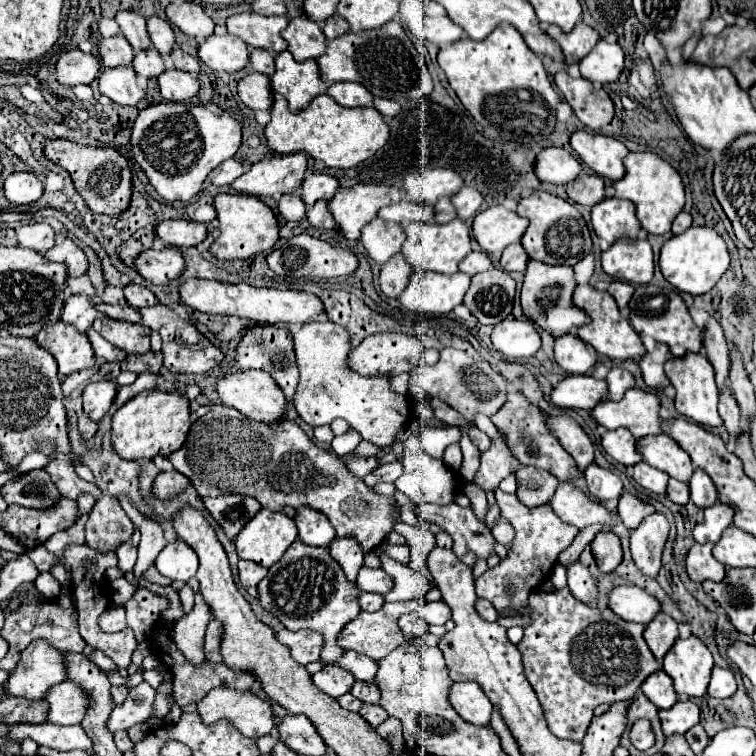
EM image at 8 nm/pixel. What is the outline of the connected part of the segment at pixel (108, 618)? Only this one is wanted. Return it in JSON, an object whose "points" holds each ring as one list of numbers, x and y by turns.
{"points":[[116,606,116,608,110,608,106,610,102,616,100,616,100,628,104,632,120,632,126,628,126,616,124,616,124,608,122,606]]}

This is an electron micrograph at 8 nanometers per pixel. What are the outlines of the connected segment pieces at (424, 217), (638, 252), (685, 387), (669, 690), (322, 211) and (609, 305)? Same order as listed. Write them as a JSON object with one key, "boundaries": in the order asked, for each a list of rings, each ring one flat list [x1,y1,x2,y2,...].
{"boundaries":[[[400,200,398,204,386,206,378,212,378,216,384,222,396,222,402,228,410,222,432,222,434,220,434,210,430,206,412,202,412,200]],[[616,240,602,252,602,270,630,284,648,284,654,276,648,240]],[[686,354,684,358,670,358,664,366,668,380,676,388,676,410,682,416,692,418,702,426,722,426,722,418,718,414,718,388,714,382,714,368,702,354]],[[660,670,660,672,654,672,654,676,648,676,642,684,642,692,648,696,648,700,652,704,656,704,660,710,666,710,670,706,674,706,680,696,676,694,674,686,672,686,672,678]],[[318,200,312,208,308,208,306,220,314,228,334,228,334,220,332,220,332,216,330,216,324,200]],[[578,286,576,292,574,292,574,304,592,318,590,324,578,328,578,336,586,344,592,344,598,354,604,354,604,356,618,360,618,362,636,360,642,354,646,354,646,348,644,348,640,336,634,332,630,322,620,314,614,298,608,292,600,292,600,290,594,290,590,286]]]}

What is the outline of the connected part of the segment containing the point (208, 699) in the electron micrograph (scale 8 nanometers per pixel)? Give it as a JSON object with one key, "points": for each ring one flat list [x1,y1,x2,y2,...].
{"points":[[228,688,210,690,198,704,204,724,228,720,242,736,260,738,276,728,268,700,260,700,252,692,230,692]]}

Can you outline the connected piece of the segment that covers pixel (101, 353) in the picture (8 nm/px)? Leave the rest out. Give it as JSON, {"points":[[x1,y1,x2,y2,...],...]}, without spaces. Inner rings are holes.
{"points":[[92,328,86,332,90,344,92,344,92,350,94,350,94,356,96,358,102,358,106,362,120,362,126,358,126,352,122,352,120,348,114,348,110,342,106,342,98,332,94,332]]}

